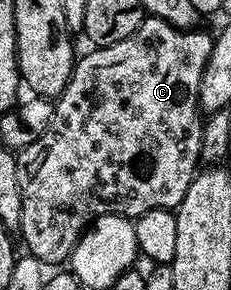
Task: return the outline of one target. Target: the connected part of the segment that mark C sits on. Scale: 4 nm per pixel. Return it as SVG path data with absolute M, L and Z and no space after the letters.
M154 17L144 18L137 30L125 41L117 41L108 47L95 47L88 55L80 54L75 61L75 68L65 89L54 100L55 112L53 121L49 121L49 129L33 141L24 151L18 152L17 181L21 181L21 221L19 231L23 233L26 254L38 259L44 265L50 263L66 264L71 258L71 250L77 245L83 232L102 215L125 215L138 217L152 209L174 209L185 197L191 182L195 180L197 168L201 160L201 133L203 132L204 116L199 106L199 86L205 73L205 65L211 56L212 36L200 29L180 29L169 25L169 21Z

